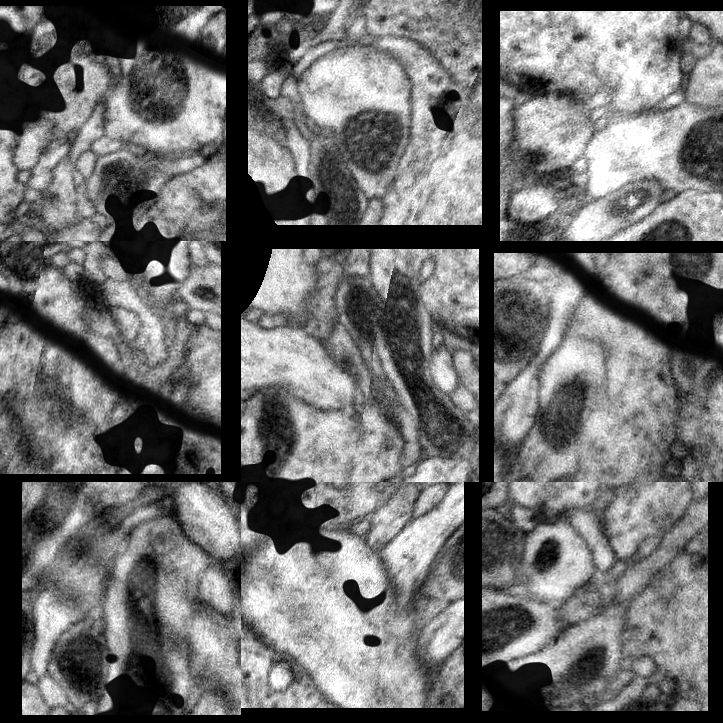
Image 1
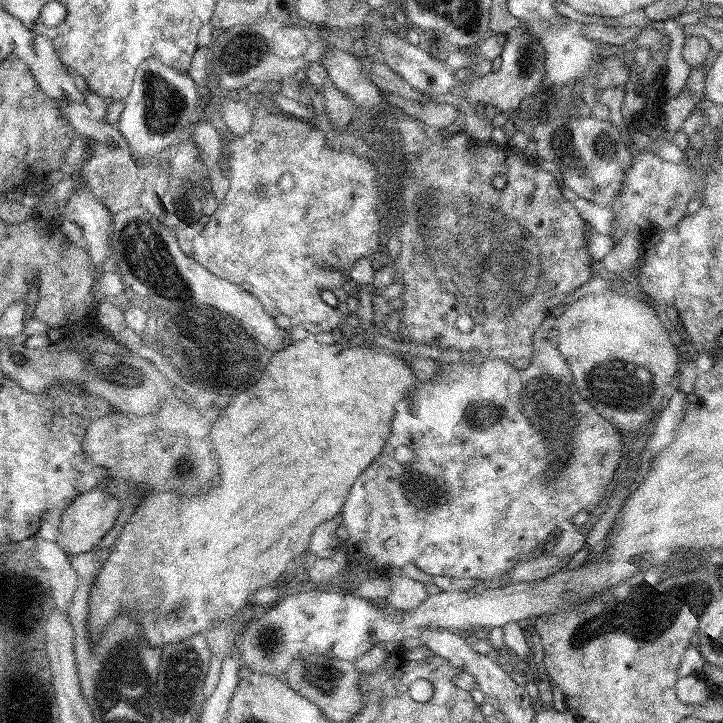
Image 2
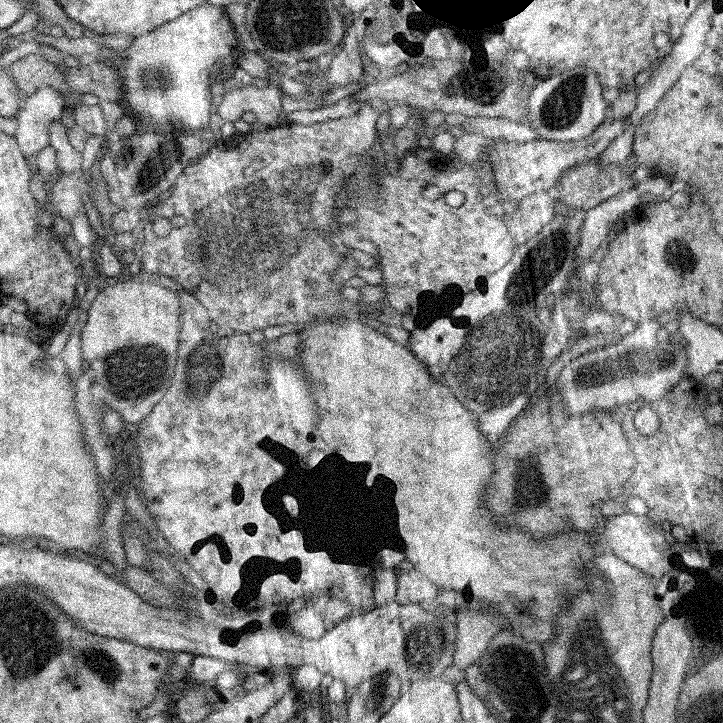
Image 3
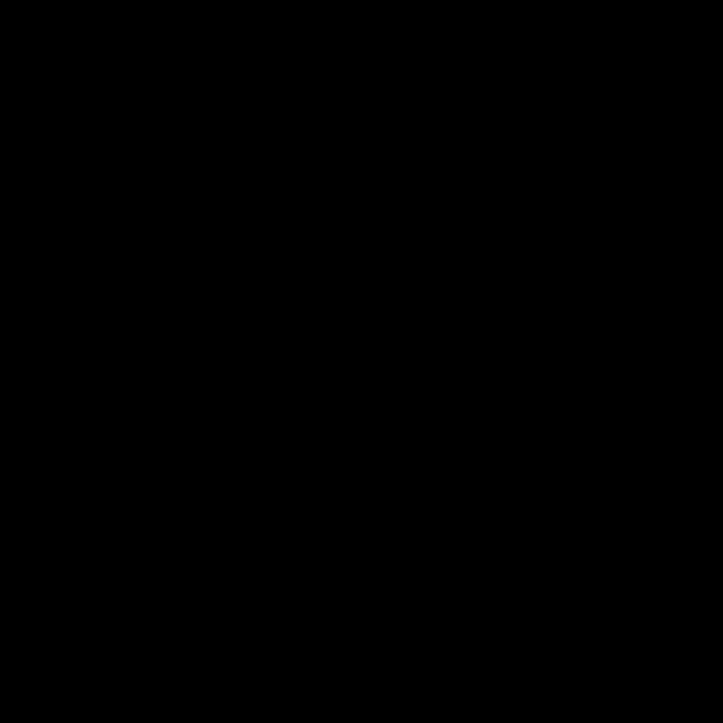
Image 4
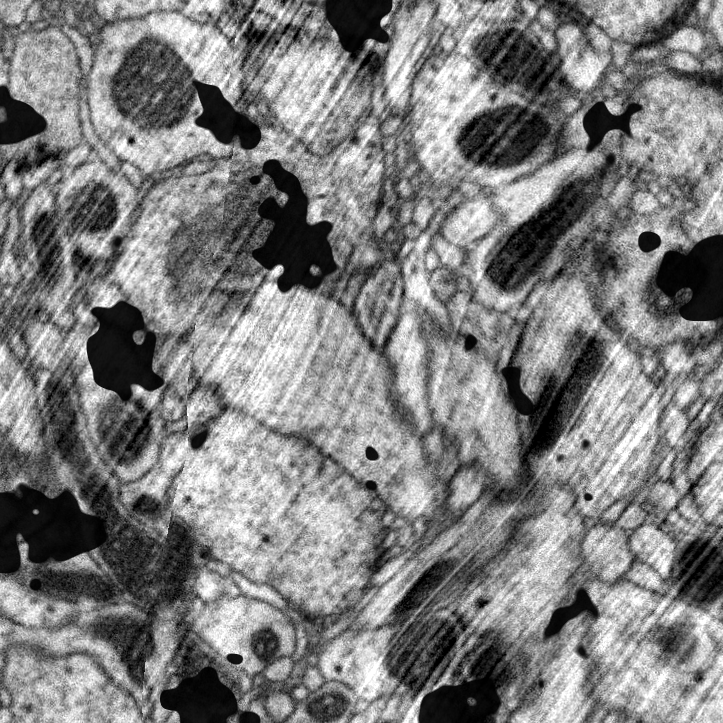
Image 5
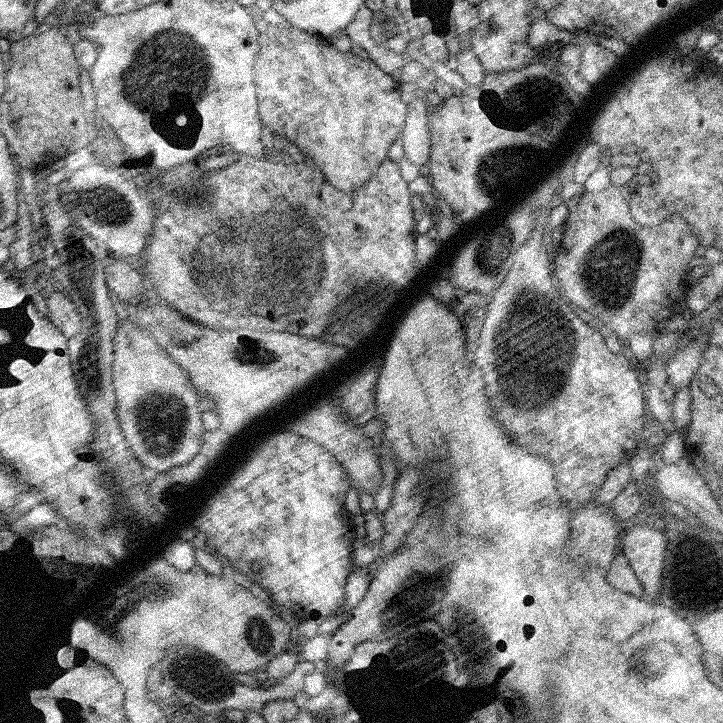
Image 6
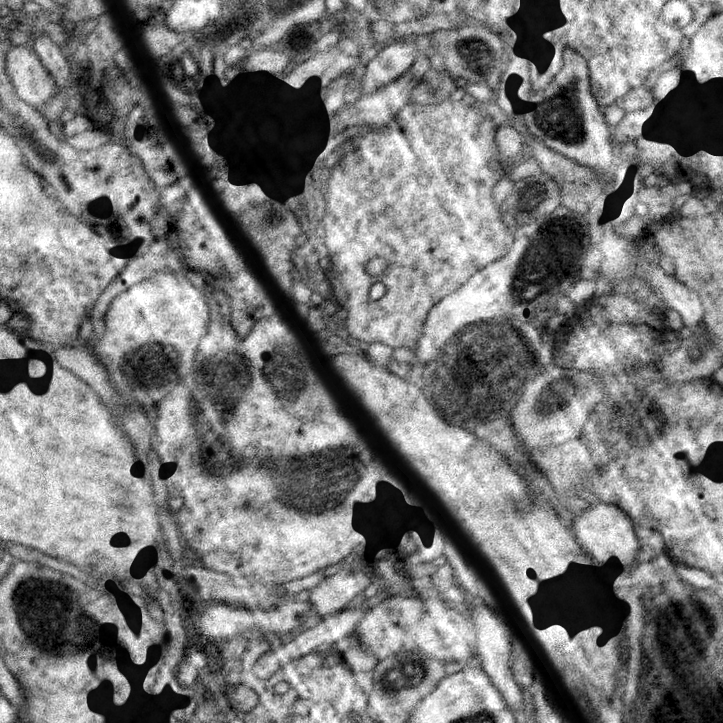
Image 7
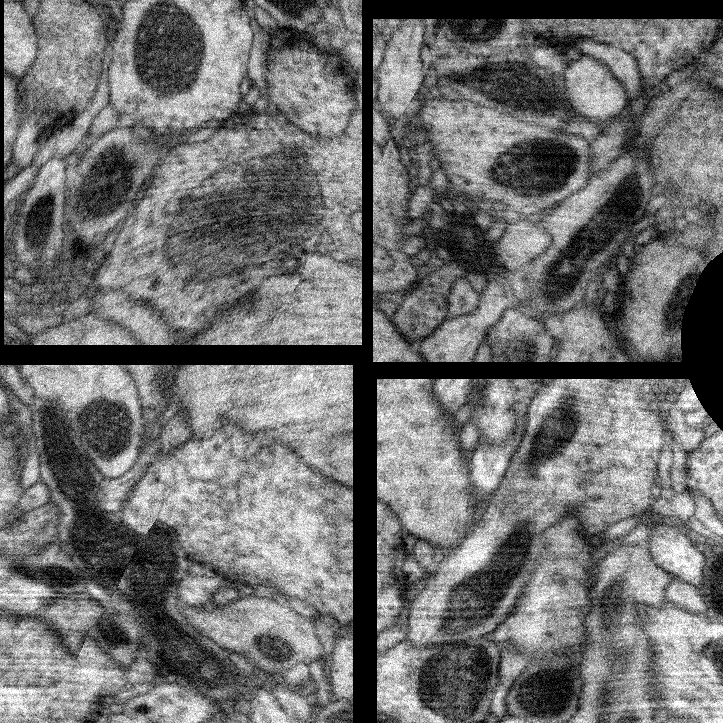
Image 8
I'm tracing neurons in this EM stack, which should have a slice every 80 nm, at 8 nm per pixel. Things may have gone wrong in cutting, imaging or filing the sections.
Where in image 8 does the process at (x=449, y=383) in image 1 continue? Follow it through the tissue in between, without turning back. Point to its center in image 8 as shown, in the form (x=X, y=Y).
(x=195, y=588)

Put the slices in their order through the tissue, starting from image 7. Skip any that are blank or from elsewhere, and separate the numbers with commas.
7, 2, 3, 1, 8, 5, 6

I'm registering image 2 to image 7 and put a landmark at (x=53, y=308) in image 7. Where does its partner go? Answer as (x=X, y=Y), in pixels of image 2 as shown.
(x=703, y=319)

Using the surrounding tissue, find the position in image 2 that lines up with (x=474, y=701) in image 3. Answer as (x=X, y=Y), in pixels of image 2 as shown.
(x=217, y=704)

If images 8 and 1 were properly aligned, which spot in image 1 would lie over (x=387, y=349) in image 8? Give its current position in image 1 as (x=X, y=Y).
(x=347, y=570)

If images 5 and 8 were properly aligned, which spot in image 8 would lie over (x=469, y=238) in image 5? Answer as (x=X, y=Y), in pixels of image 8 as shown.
(x=514, y=265)

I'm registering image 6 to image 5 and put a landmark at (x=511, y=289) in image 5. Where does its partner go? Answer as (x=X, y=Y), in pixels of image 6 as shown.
(x=495, y=270)

